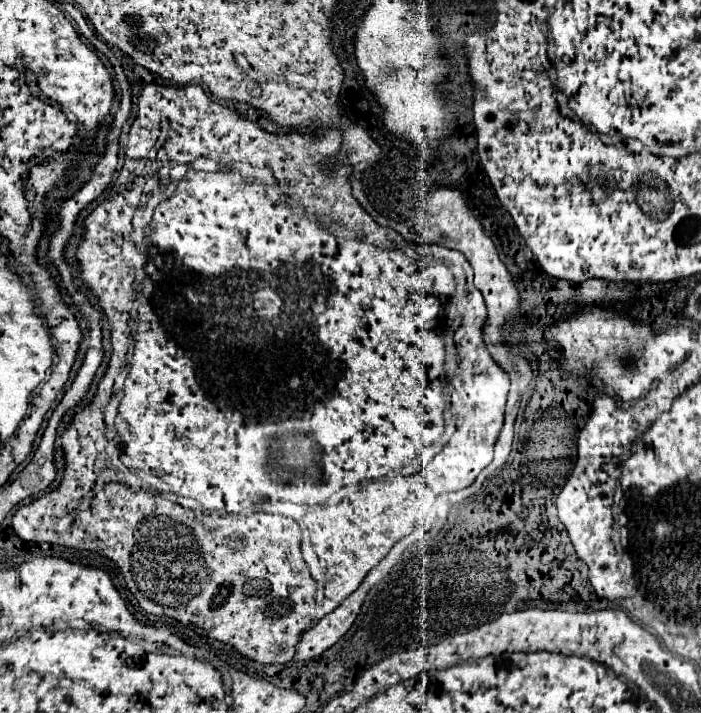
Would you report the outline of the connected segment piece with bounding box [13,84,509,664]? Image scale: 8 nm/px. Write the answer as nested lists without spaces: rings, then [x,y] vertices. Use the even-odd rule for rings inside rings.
[[[191,84],[191,86],[183,86],[183,88],[157,86],[157,96],[139,96],[139,112],[137,112],[137,118],[135,118],[135,122],[133,122],[133,126],[131,126],[131,130],[129,130],[129,138],[127,138],[127,146],[125,146],[126,159],[118,178],[123,180],[127,179],[127,182],[123,182],[123,184],[129,182],[129,186],[131,185],[131,191],[125,190],[129,189],[129,187],[122,183],[119,184],[119,182],[117,183],[117,186],[113,186],[107,200],[105,200],[103,204],[99,204],[99,206],[91,212],[91,216],[87,218],[87,222],[85,222],[87,232],[85,232],[85,238],[83,238],[83,242],[81,242],[81,246],[79,246],[79,250],[77,250],[77,260],[79,260],[79,264],[81,264],[83,282],[91,288],[93,294],[97,294],[97,298],[99,298],[99,308],[103,310],[103,314],[107,316],[109,324],[113,326],[113,332],[111,332],[113,356],[111,356],[111,360],[109,360],[107,374],[105,374],[105,376],[101,378],[101,382],[99,382],[99,390],[97,390],[97,394],[95,394],[91,406],[87,406],[83,412],[75,414],[73,422],[71,422],[69,428],[63,432],[65,478],[63,478],[61,486],[59,486],[57,490],[53,490],[53,492],[43,494],[41,498],[33,500],[30,504],[27,504],[27,506],[21,506],[21,508],[15,512],[15,516],[13,516],[13,530],[15,530],[15,534],[17,534],[21,540],[25,540],[25,542],[49,542],[49,544],[59,544],[59,546],[67,546],[67,548],[89,550],[89,552],[97,552],[97,554],[101,554],[101,556],[113,560],[113,562],[117,564],[121,576],[125,578],[125,584],[127,584],[129,592],[135,596],[139,608],[143,608],[147,614],[153,614],[153,616],[159,616],[159,618],[171,618],[171,620],[177,620],[177,622],[181,622],[181,624],[191,624],[191,626],[203,628],[203,630],[207,630],[209,638],[233,646],[235,652],[239,652],[241,656],[245,656],[245,658],[249,658],[249,660],[253,660],[253,662],[259,662],[259,664],[287,664],[287,662],[293,660],[293,656],[295,656],[295,646],[297,646],[297,642],[301,640],[303,632],[305,632],[307,628],[311,628],[317,620],[321,620],[325,614],[333,612],[333,610],[335,610],[335,608],[337,608],[347,596],[351,596],[351,594],[359,588],[359,584],[363,582],[363,578],[367,576],[367,572],[369,572],[375,564],[379,564],[379,560],[391,550],[391,546],[393,546],[397,540],[401,540],[403,536],[407,536],[407,534],[403,534],[403,524],[401,524],[403,514],[407,514],[407,512],[403,512],[403,510],[407,510],[407,508],[415,508],[415,506],[419,506],[419,508],[431,506],[437,494],[441,494],[441,492],[463,490],[463,488],[467,488],[467,486],[477,478],[477,474],[479,474],[479,472],[481,472],[481,470],[493,460],[493,444],[497,442],[499,432],[501,432],[501,428],[503,428],[503,412],[505,412],[505,402],[507,402],[507,392],[509,392],[509,376],[497,366],[497,362],[491,358],[489,350],[487,350],[485,344],[483,344],[481,328],[483,328],[485,318],[487,318],[487,316],[485,316],[485,304],[483,304],[483,296],[481,296],[481,292],[479,292],[475,286],[471,286],[471,278],[469,278],[469,282],[467,282],[469,304],[467,304],[467,308],[465,308],[465,314],[463,314],[463,316],[458,316],[458,313],[456,312],[456,306],[458,303],[457,298],[455,298],[455,267],[453,267],[453,261],[450,260],[465,260],[465,256],[463,256],[461,252],[449,248],[446,248],[447,252],[443,252],[442,250],[439,253],[439,244],[417,245],[415,246],[416,258],[405,256],[405,252],[401,252],[401,248],[405,250],[405,240],[403,240],[397,232],[393,232],[393,230],[389,230],[389,228],[381,228],[379,224],[375,224],[375,220],[369,218],[369,214],[367,214],[367,212],[359,206],[359,202],[351,196],[351,186],[349,186],[349,172],[351,172],[351,166],[339,166],[339,168],[335,168],[335,170],[331,170],[331,168],[321,168],[321,162],[323,162],[323,160],[327,160],[327,158],[331,158],[331,156],[335,156],[335,154],[339,152],[339,144],[341,144],[341,132],[325,132],[325,134],[321,134],[321,136],[313,136],[313,134],[307,134],[307,136],[299,136],[299,134],[269,134],[269,132],[261,130],[257,124],[253,124],[253,122],[249,122],[247,118],[243,118],[241,114],[237,114],[235,110],[225,108],[225,106],[213,102],[213,100],[203,92],[203,88],[201,88],[201,86],[195,86],[195,84]],[[139,160],[151,162],[151,168],[157,168],[155,174],[157,174],[157,178],[159,178],[161,184],[167,184],[167,182],[169,182],[167,172],[159,172],[159,170],[163,168],[163,160],[167,160],[167,164],[171,164],[170,182],[178,182],[181,180],[185,176],[189,167],[193,168],[196,172],[189,170],[187,176],[177,184],[177,194],[175,194],[171,200],[167,200],[167,202],[163,202],[163,204],[159,204],[159,206],[155,208],[153,226],[157,228],[157,232],[153,232],[153,234],[149,236],[149,242],[155,244],[155,248],[157,248],[155,252],[161,256],[161,260],[149,260],[147,268],[151,268],[151,270],[147,270],[147,276],[145,276],[145,280],[143,280],[143,288],[141,288],[139,298],[137,298],[137,290],[135,290],[135,266],[129,264],[125,258],[121,258],[121,238],[119,238],[119,236],[125,239],[131,234],[133,230],[131,220],[139,205],[143,188],[146,183],[146,179],[143,179],[143,176],[136,176],[135,181],[132,182],[129,180],[129,178],[134,176],[134,170]],[[226,168],[240,171],[246,182],[243,182],[241,174],[237,174],[237,172],[214,172]],[[250,178],[254,178],[264,184],[268,184],[268,181],[273,181],[272,183],[275,182],[279,184],[281,194],[287,198],[289,204],[299,202],[301,208],[303,208],[309,216],[313,216],[317,222],[321,222],[321,224],[332,234],[329,234],[321,224],[315,224],[315,222],[311,222],[311,220],[307,220],[307,218],[297,216],[297,214],[293,212],[291,206],[281,206],[281,204],[273,204],[273,202],[269,202],[269,200],[265,198],[265,186],[259,184],[259,182],[248,182]],[[371,244],[377,244],[377,246],[389,246],[391,250],[377,250],[377,248],[371,246]],[[135,298],[137,298],[139,304],[141,304],[141,308],[139,308],[139,328],[137,328],[137,332],[135,332],[133,366],[131,366],[131,372],[129,372],[129,376],[127,376],[127,350],[129,350],[129,346],[133,344],[133,338],[131,338],[130,335],[130,322],[127,321],[130,319],[129,312],[131,312],[131,308],[133,308],[133,300],[135,300]],[[123,382],[125,382],[125,396],[123,396],[123,402],[121,402],[119,414],[117,414],[117,418],[115,418],[117,434],[119,434],[119,442],[121,442],[121,444],[119,444],[119,446],[121,446],[121,460],[119,460],[119,462],[113,462],[113,460],[109,460],[109,454],[105,452],[105,448],[107,448],[107,438],[103,436],[103,434],[105,434],[105,414],[103,414],[103,412],[105,412],[105,408],[107,408],[109,398],[115,396],[115,394],[123,388]],[[109,468],[113,468],[113,470],[109,472],[111,480],[117,480],[117,482],[115,482],[115,486],[109,486],[109,488],[107,488],[107,480],[101,480],[101,474],[103,474],[105,470],[109,470]],[[97,482],[103,482],[103,488],[101,488],[101,490],[97,488]],[[107,492],[109,492],[109,494],[119,494],[121,502],[107,498]],[[303,552],[311,555],[310,570],[309,564],[305,562],[305,554],[303,554]],[[311,576],[317,583],[315,592],[311,592]]]

